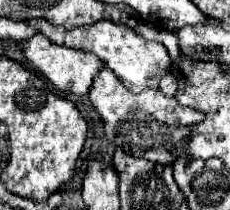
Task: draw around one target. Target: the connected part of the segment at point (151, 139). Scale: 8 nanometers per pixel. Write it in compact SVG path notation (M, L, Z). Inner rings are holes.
M103 68L95 76L89 98L105 122L107 138L115 146L123 148L125 152L131 150L133 156L143 156L145 160L151 160L163 166L173 166L173 162L179 158L175 154L177 144L189 136L187 128L203 120L201 112L179 106L175 98L165 96L159 88L157 90L149 88L149 90L143 90L141 94L129 92L123 86L123 82L115 76L115 72L111 72L109 68Z

